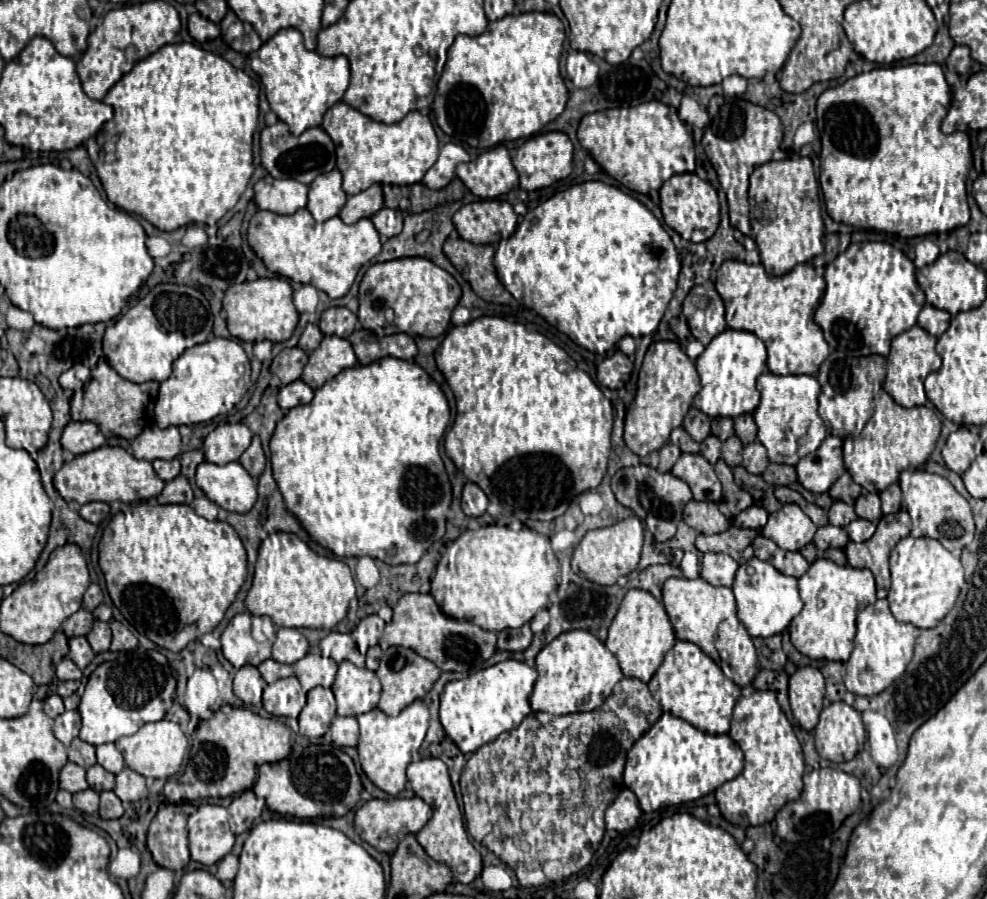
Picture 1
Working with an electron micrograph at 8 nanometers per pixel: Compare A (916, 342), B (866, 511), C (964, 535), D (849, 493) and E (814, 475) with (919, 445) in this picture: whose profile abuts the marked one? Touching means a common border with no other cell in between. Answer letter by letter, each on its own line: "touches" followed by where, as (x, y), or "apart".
A: touches (897, 402)
B: touches (870, 492)
C: touches (907, 468)
D: touches (854, 480)
E: touches (842, 456)

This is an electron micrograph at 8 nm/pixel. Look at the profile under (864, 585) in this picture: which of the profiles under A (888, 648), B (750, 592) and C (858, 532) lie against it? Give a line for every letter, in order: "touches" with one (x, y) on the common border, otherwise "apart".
A: touches (855, 629)
B: touches (801, 600)
C: apart

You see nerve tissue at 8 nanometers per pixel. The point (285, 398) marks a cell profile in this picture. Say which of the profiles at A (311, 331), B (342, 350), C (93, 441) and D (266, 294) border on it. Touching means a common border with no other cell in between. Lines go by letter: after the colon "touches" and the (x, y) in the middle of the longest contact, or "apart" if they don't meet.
A: apart
B: touches (307, 384)
C: apart
D: apart

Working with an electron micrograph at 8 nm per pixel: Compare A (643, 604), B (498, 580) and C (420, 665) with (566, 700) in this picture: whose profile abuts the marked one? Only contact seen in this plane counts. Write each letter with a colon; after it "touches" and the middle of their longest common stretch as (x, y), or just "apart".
A: touches (615, 658)
B: apart
C: apart

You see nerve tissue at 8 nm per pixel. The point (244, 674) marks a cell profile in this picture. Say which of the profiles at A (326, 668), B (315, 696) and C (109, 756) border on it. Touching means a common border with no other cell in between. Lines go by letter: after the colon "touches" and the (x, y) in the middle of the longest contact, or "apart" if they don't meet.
A: apart
B: apart
C: apart

